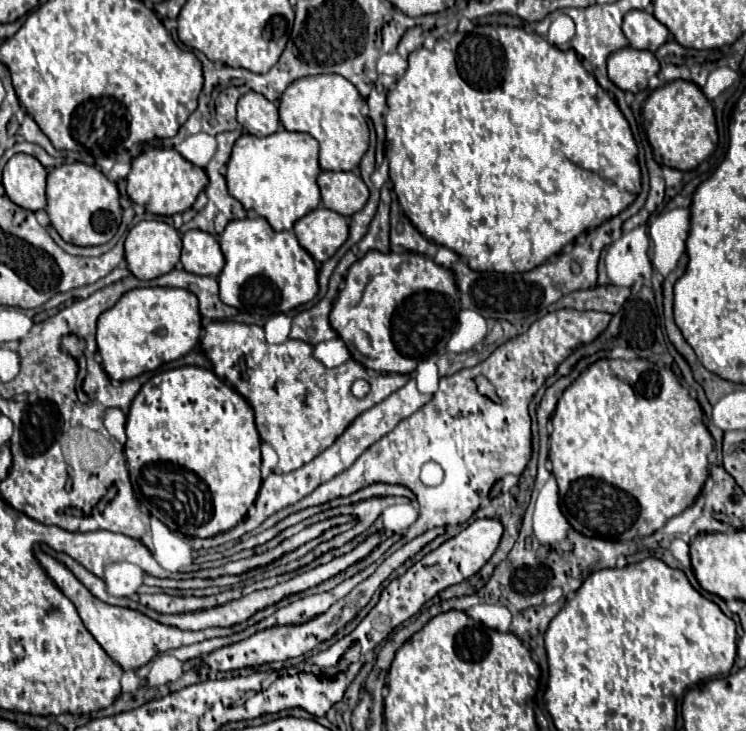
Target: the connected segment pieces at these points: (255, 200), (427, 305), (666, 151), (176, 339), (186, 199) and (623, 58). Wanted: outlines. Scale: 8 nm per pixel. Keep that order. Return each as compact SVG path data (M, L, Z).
M279 130L271 136L257 138L243 134L227 162L227 188L245 210L255 210L263 216L273 230L293 230L293 224L307 212L315 210L321 202L317 178L321 168L317 164L319 142L301 132Z
M371 250L361 260L357 260L345 280L345 288L339 292L331 310L331 326L339 338L347 344L351 356L367 370L375 372L393 372L393 374L411 374L417 364L425 358L441 354L457 328L459 316L459 292L455 288L453 274L443 266L437 266L431 258L403 252L377 252Z
M671 82L657 88L643 106L643 126L653 146L655 160L667 168L693 170L713 154L717 144L713 106L693 82Z
M137 288L121 296L121 300L107 312L99 316L97 322L97 350L103 358L103 370L113 380L129 380L143 372L157 370L185 354L189 354L201 336L201 314L197 308L197 298L181 288Z
M155 148L133 160L127 176L127 196L151 214L173 216L189 210L207 182L205 170L185 162L185 158L181 158L181 154L177 154L173 148Z
M621 48L609 56L607 62L611 82L623 92L641 92L647 88L651 76L659 72L659 62L649 50Z

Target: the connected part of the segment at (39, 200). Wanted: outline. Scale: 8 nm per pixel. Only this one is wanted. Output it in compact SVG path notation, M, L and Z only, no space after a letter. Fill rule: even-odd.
M15 154L3 170L3 186L7 196L21 208L37 212L45 208L47 170L29 154Z

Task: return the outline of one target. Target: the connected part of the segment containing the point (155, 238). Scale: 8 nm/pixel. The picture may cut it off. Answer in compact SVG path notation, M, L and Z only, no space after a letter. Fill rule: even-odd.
M161 220L135 224L129 230L127 240L125 240L127 268L139 280L153 280L153 278L159 278L159 276L167 274L169 270L173 270L177 266L179 254L181 254L181 236L179 236L179 232L173 226L169 226L167 222L161 222Z

